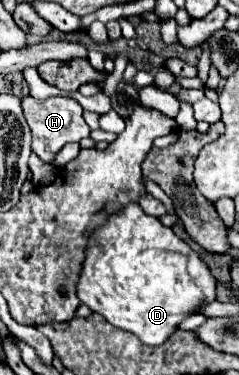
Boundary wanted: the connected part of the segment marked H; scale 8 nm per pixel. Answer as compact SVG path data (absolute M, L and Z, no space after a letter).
M32 96L22 98L22 108L26 122L32 130L32 152L36 152L44 162L52 162L54 154L68 142L80 142L90 134L88 124L82 118L82 106L74 98L52 96L46 100L36 100Z

